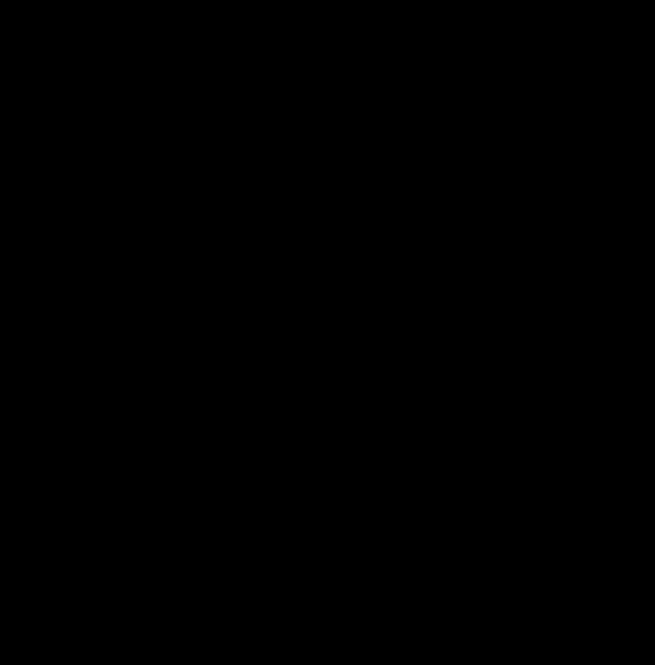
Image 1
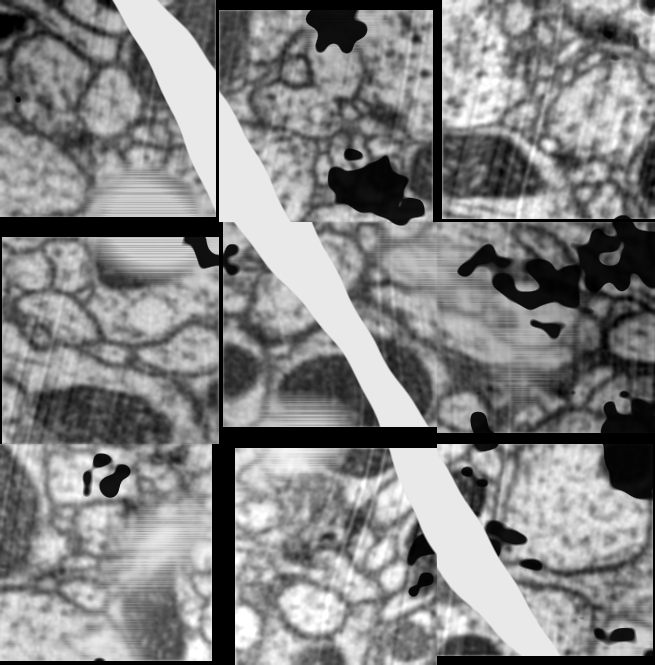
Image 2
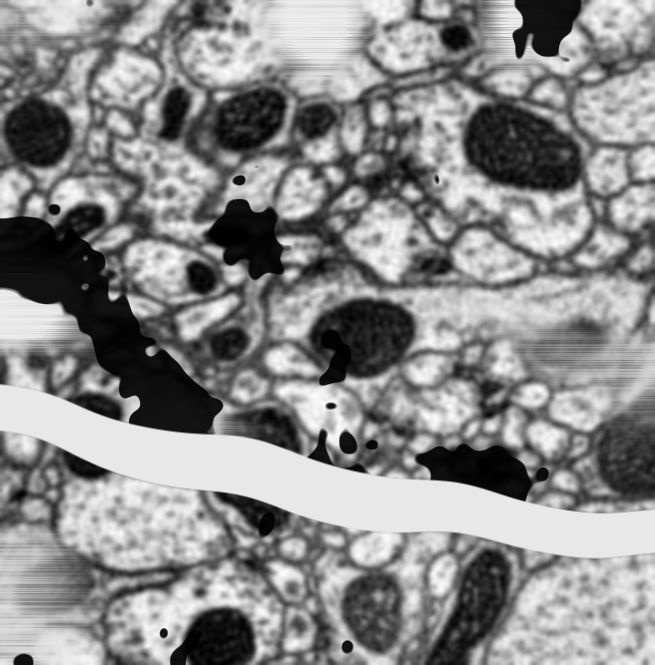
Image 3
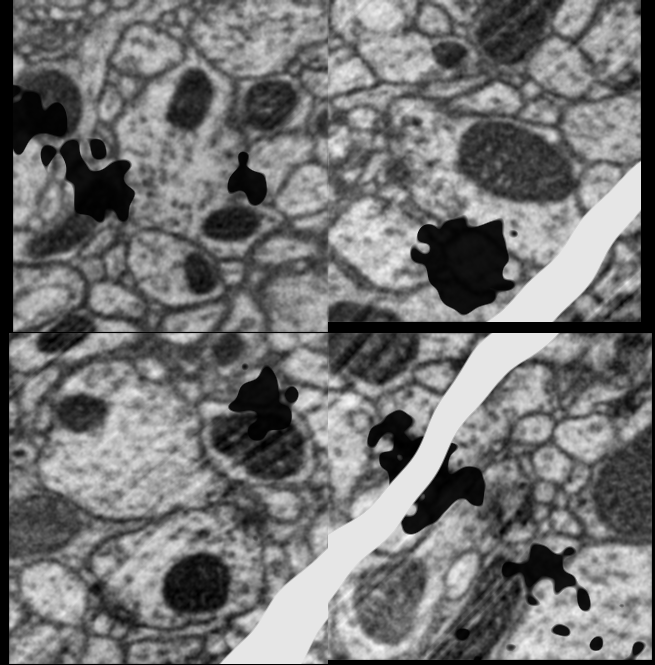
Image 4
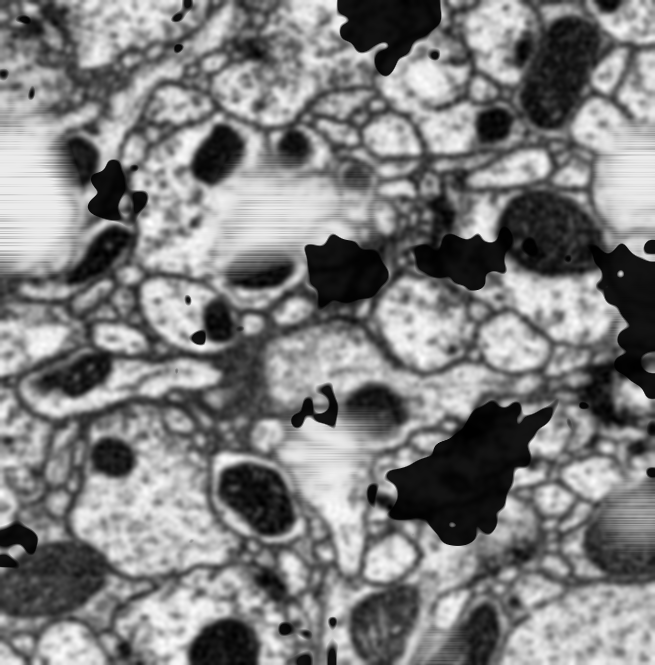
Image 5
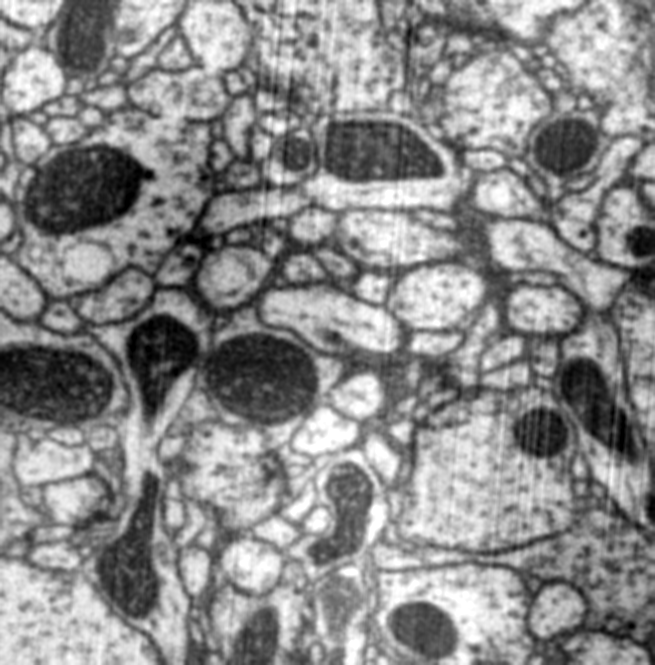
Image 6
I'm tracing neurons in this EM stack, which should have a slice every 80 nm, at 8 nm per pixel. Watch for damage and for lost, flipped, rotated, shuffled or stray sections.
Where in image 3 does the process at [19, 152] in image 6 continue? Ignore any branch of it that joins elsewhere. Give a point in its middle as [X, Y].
[552, 92]

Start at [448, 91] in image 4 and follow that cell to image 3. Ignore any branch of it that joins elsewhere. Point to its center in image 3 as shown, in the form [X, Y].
[476, 67]

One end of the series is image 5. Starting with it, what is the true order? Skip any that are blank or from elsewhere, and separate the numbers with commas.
5, 4, 3, 2, 6

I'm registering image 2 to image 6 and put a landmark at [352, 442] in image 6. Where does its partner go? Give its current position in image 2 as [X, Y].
[463, 454]

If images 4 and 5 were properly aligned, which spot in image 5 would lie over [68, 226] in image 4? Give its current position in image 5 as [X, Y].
[79, 269]

